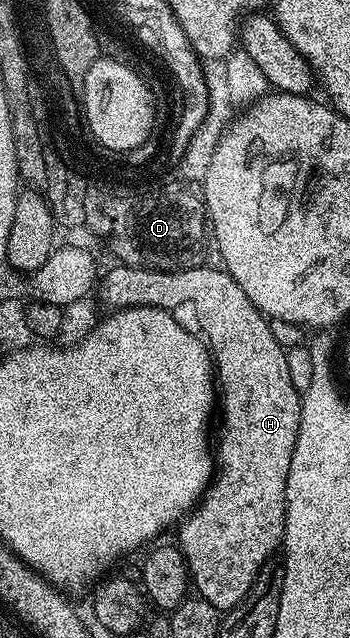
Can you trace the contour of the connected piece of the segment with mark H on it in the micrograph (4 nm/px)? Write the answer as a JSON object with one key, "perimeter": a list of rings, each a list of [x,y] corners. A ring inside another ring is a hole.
{"perimeter":[[[127,265],[115,266],[116,267],[110,268],[109,271],[105,273],[104,280],[102,280],[101,283],[99,280],[98,283],[98,295],[100,291],[100,299],[108,306],[108,309],[123,309],[126,307],[163,307],[165,309],[177,309],[176,307],[182,306],[183,303],[192,303],[193,309],[196,310],[196,319],[200,322],[201,329],[199,328],[199,330],[202,332],[203,338],[206,340],[206,346],[214,360],[214,375],[218,380],[218,407],[219,410],[220,407],[224,410],[224,428],[220,431],[220,448],[215,448],[214,451],[214,463],[218,468],[218,474],[213,478],[212,482],[208,484],[200,502],[196,504],[191,514],[179,524],[178,532],[180,531],[180,540],[178,540],[178,546],[180,552],[184,555],[184,560],[188,563],[190,583],[194,588],[195,594],[199,596],[199,598],[210,601],[210,605],[214,605],[221,613],[227,613],[246,598],[248,590],[254,585],[256,574],[262,569],[262,565],[281,550],[284,542],[286,477],[290,473],[290,457],[294,453],[294,445],[298,441],[300,400],[302,395],[301,392],[296,391],[294,385],[291,384],[286,351],[285,348],[280,348],[280,343],[276,340],[275,333],[272,332],[273,324],[252,304],[250,297],[246,297],[246,293],[242,293],[238,281],[234,281],[234,277],[230,277],[227,271],[221,269],[219,266],[216,266],[216,268],[203,267],[203,265],[186,267],[183,271],[155,271],[154,269],[146,269],[145,267],[130,267]]]}

